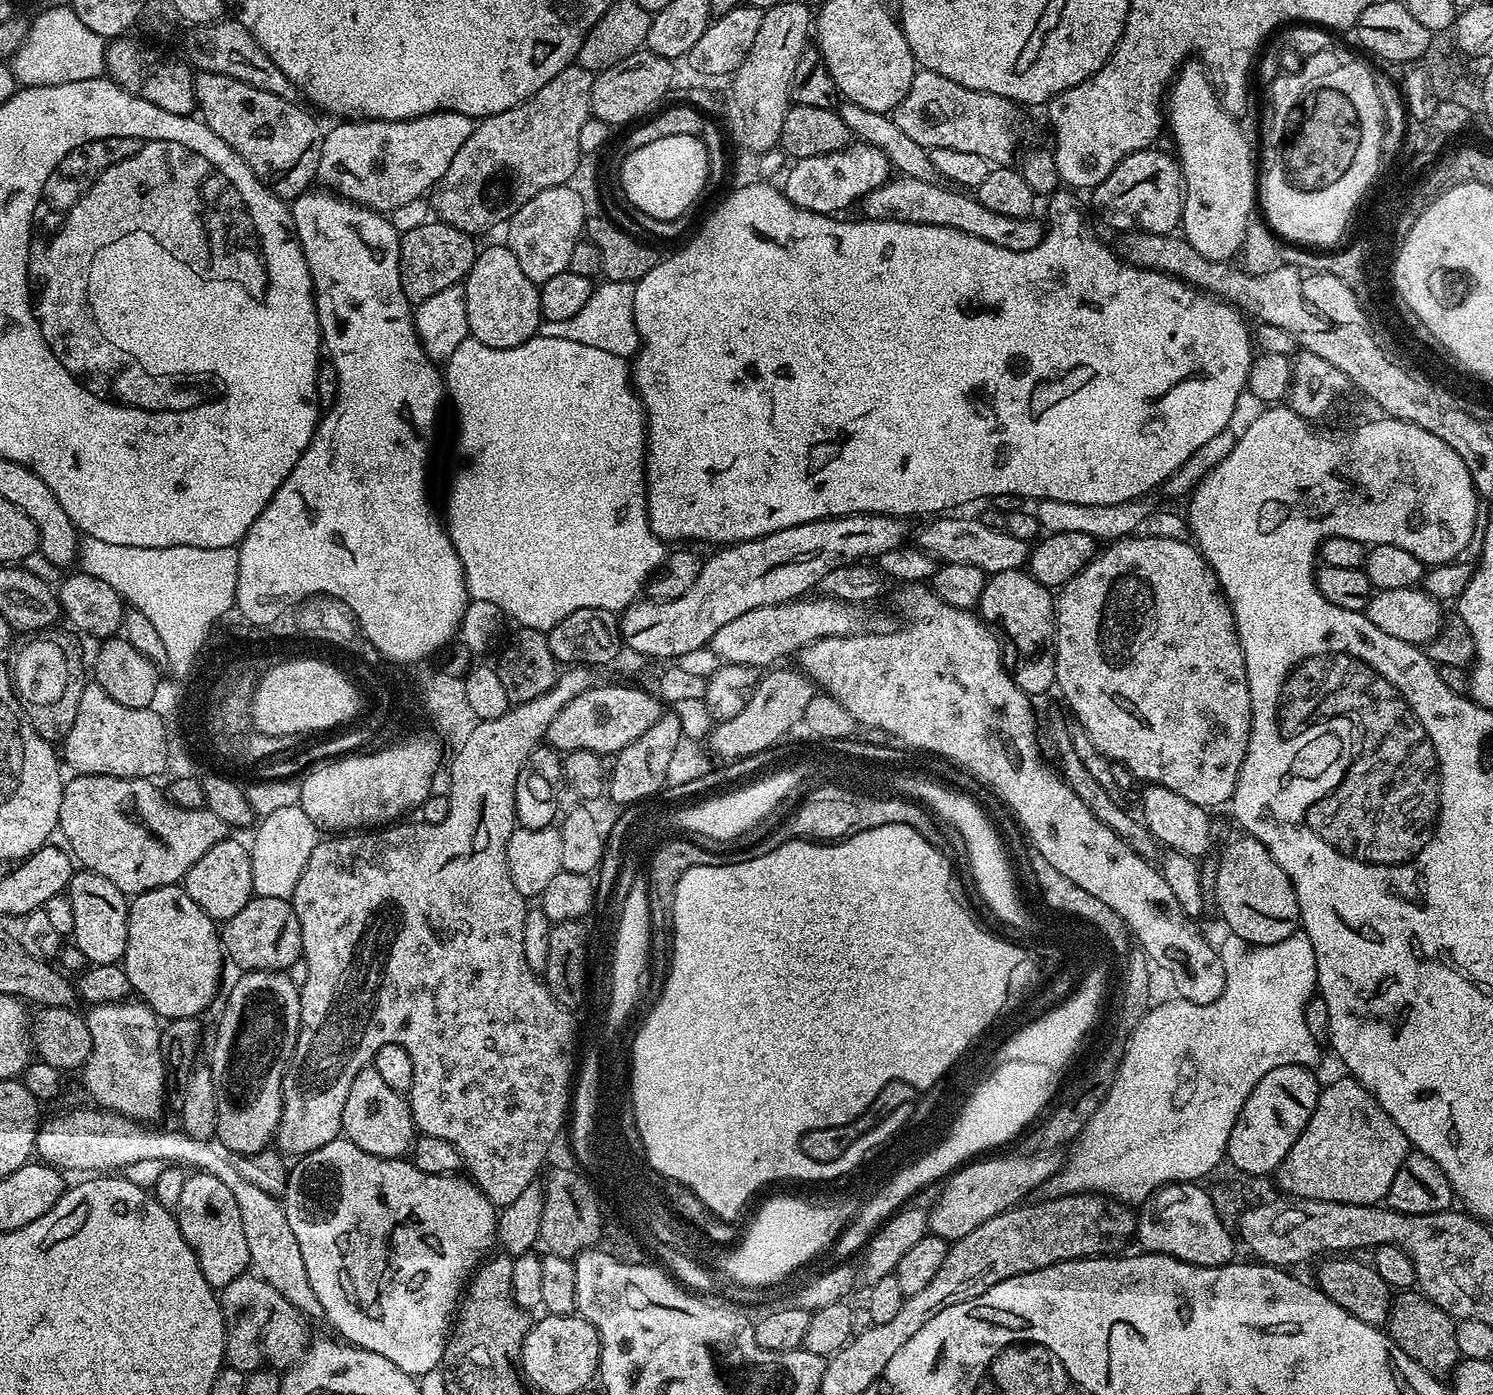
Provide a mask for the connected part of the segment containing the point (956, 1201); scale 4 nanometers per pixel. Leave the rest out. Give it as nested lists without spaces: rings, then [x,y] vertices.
[[[1044,1154],[1048,1156],[996,1156],[993,1160],[984,1160],[988,1158],[980,1158],[977,1159],[975,1162],[969,1162],[963,1167],[959,1169],[955,1174],[947,1177],[946,1183],[943,1185],[945,1186],[944,1189],[940,1192],[940,1197],[936,1200],[936,1205],[933,1208],[930,1208],[928,1212],[928,1232],[934,1236],[940,1236],[943,1240],[947,1240],[949,1242],[955,1242],[961,1240],[962,1238],[966,1238],[966,1234],[970,1234],[970,1230],[978,1230],[978,1226],[982,1226],[982,1222],[986,1222],[990,1218],[994,1218],[998,1214],[1002,1214],[1008,1208],[1017,1207],[1025,1199],[1024,1196],[1027,1192],[1032,1192],[1035,1190],[1043,1189],[1044,1184],[1052,1177],[1052,1173],[1057,1171],[1058,1164],[1056,1164],[1056,1160],[1054,1157],[1055,1155],[1052,1154]]]

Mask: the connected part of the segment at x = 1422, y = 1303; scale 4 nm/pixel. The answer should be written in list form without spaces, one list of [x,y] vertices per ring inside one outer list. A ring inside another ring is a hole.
[[[1416,1290],[1401,1291],[1394,1299],[1391,1314],[1388,1316],[1387,1329],[1389,1336],[1410,1359],[1418,1362],[1434,1377],[1451,1377],[1452,1371],[1462,1357],[1458,1350],[1455,1321],[1446,1315],[1436,1303],[1430,1302]]]

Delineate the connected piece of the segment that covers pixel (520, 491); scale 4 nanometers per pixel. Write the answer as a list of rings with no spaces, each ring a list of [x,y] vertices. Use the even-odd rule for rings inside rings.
[[[469,335],[459,343],[458,350],[450,354],[442,375],[450,397],[450,408],[452,404],[456,411],[456,473],[448,488],[446,527],[450,542],[462,562],[469,597],[494,602],[509,621],[517,620],[520,628],[532,628],[545,634],[558,626],[566,614],[574,614],[574,610],[597,608],[620,614],[635,604],[650,577],[665,563],[666,544],[652,533],[648,521],[646,417],[640,398],[632,387],[629,361],[618,354],[569,339],[535,335],[513,348],[491,348]]]

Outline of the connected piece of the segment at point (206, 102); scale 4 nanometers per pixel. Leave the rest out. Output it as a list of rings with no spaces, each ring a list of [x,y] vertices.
[[[197,71],[194,79],[196,107],[204,123],[244,159],[274,195],[291,202],[313,187],[324,132],[311,111],[303,112],[299,103],[283,100],[226,74]]]

